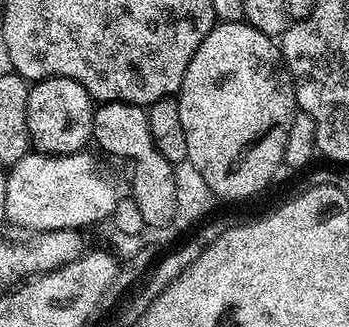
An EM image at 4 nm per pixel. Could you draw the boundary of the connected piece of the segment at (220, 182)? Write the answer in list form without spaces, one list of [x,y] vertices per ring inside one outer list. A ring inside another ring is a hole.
[[[219,21],[205,35],[197,47],[193,59],[189,59],[189,71],[177,94],[181,111],[181,127],[185,131],[187,160],[201,171],[205,183],[209,183],[216,198],[228,197],[239,201],[259,193],[271,181],[271,176],[283,165],[285,139],[289,139],[289,127],[297,112],[295,83],[283,61],[278,44],[272,38],[261,35],[246,21]]]

